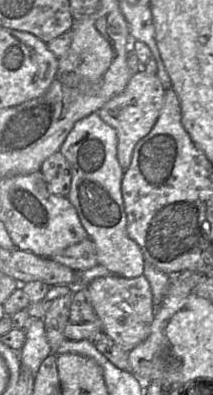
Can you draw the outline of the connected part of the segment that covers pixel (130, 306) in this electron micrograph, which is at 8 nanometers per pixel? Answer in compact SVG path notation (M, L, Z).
M115 274L98 277L87 286L92 306L102 323L102 332L128 353L150 335L155 315L151 286L145 276L124 278Z

